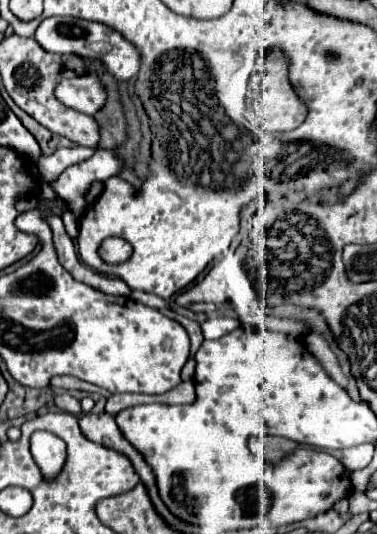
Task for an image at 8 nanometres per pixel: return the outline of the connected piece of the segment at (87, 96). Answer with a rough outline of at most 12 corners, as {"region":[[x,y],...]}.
{"region":[[93,73],[63,79],[55,95],[63,105],[95,115],[107,91]]}

